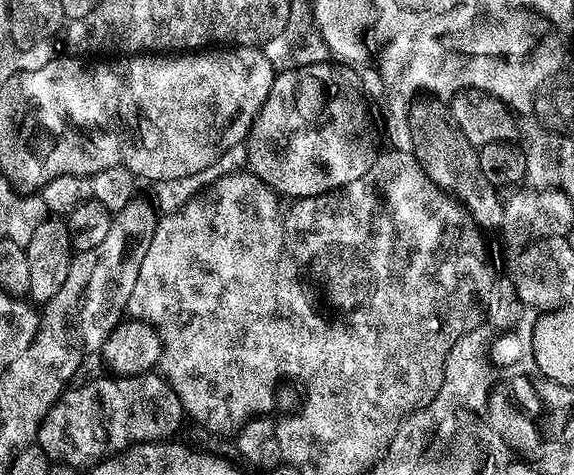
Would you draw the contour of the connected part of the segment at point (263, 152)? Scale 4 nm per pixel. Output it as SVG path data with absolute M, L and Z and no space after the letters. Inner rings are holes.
M320 63L312 64L310 67L296 67L292 71L279 71L275 74L274 84L268 93L268 97L264 101L264 105L260 109L257 119L250 126L250 133L244 140L244 148L246 147L246 163L249 170L260 181L264 181L272 190L278 192L279 196L287 197L291 200L307 199L313 195L323 195L329 191L344 189L352 181L356 181L360 177L364 177L364 173L368 173L368 169L374 163L376 148L374 148L374 131L370 128L370 111L368 108L368 98L362 89L361 77L356 74L350 67L342 66L339 63Z

